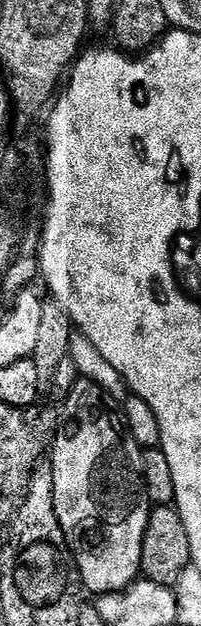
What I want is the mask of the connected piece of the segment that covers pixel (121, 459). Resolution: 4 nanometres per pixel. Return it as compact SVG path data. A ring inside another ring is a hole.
M77 378L74 389L63 400L64 415L50 448L50 462L54 473L54 509L62 525L68 549L76 558L80 582L93 591L93 596L114 594L127 590L141 574L142 541L154 504L148 499L144 480L145 448L134 441L128 431L121 404L106 389L94 381Z

